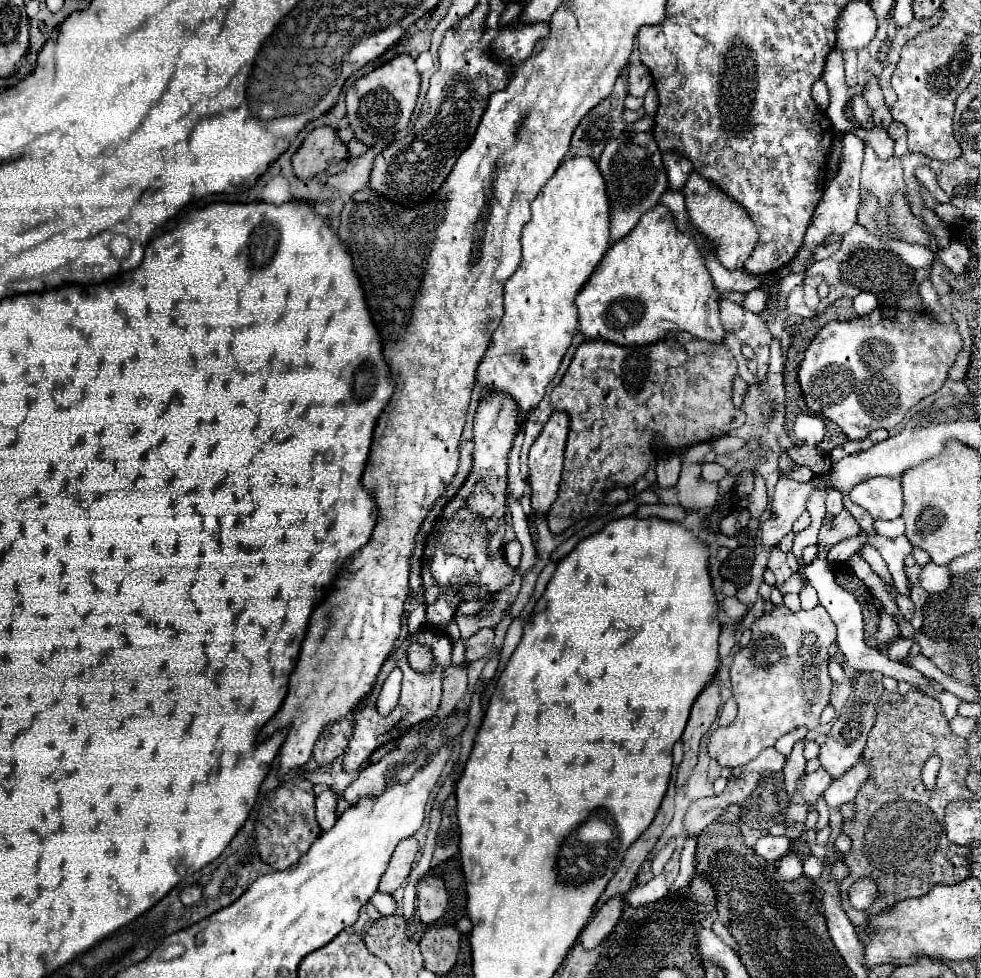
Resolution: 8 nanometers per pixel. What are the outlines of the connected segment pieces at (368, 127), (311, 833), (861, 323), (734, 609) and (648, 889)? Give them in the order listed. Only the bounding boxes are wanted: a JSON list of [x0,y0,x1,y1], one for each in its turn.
[[347,55,419,147],[255,777,321,869],[799,309,963,441],[721,597,747,621],[625,851,679,907]]

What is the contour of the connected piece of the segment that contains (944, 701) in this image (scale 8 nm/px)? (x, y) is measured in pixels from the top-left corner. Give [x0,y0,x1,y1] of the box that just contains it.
[937,691,961,721]

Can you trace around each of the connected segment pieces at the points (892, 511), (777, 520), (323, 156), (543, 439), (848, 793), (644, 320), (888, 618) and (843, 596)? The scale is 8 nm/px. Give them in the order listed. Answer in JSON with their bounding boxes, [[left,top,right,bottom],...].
[[843,477,903,519],[761,475,809,549],[291,127,347,179],[529,413,569,517],[823,761,867,809],[575,205,725,345],[875,615,901,645],[799,555,933,693]]

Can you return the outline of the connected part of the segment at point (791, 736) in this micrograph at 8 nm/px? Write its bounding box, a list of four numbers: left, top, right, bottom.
[775,727,807,756]

